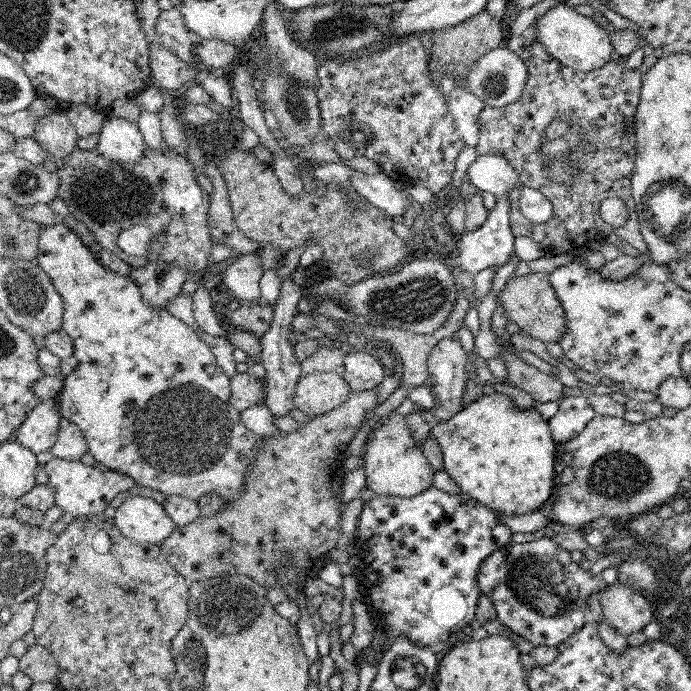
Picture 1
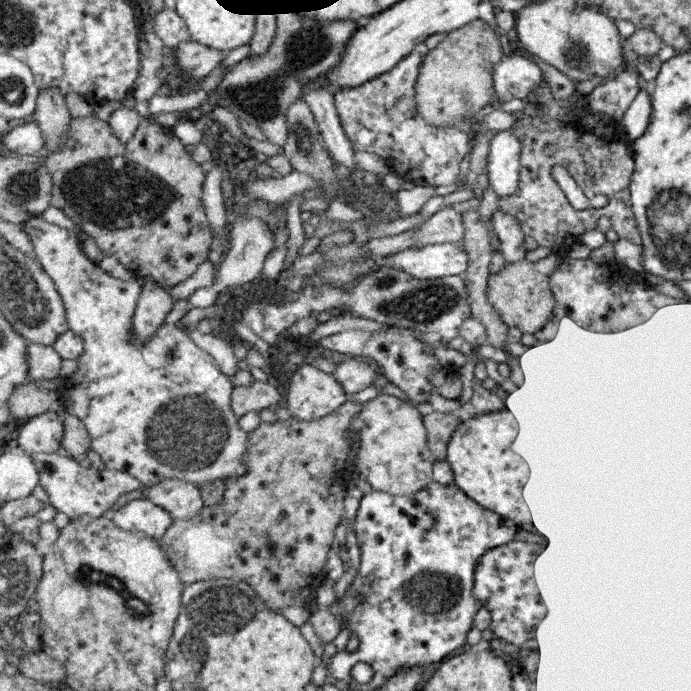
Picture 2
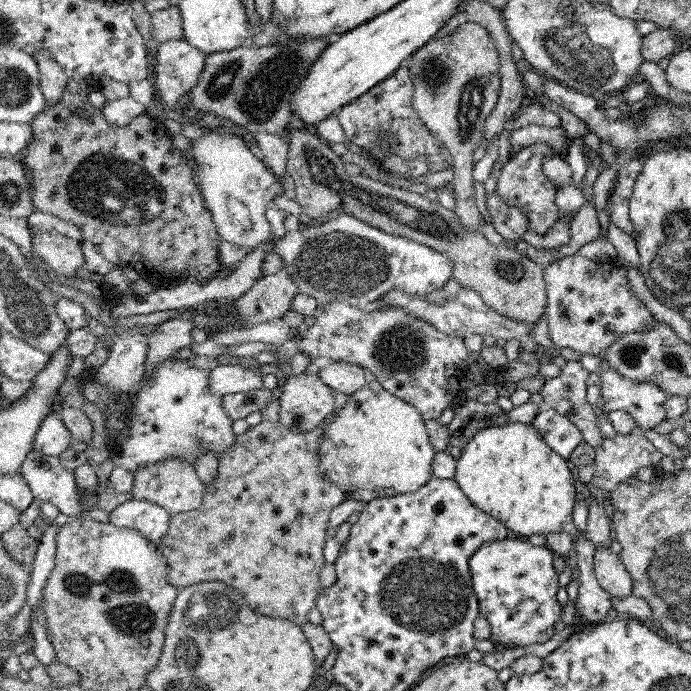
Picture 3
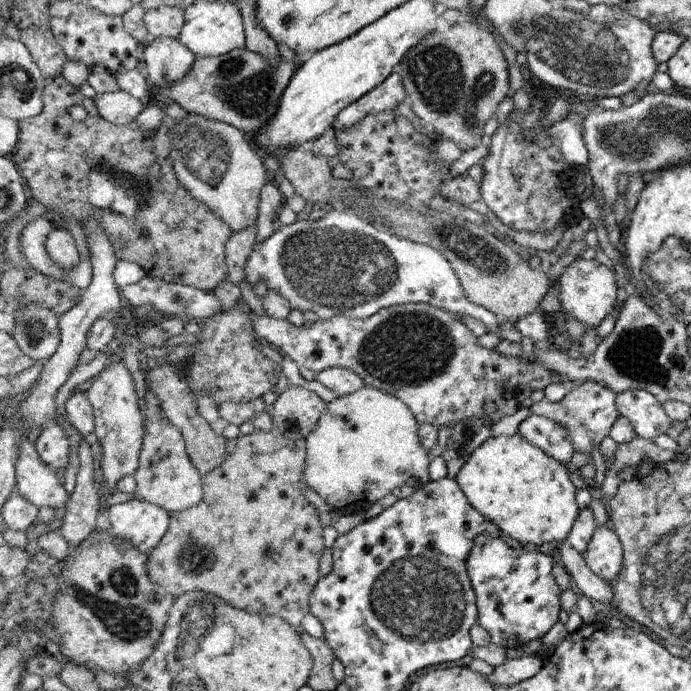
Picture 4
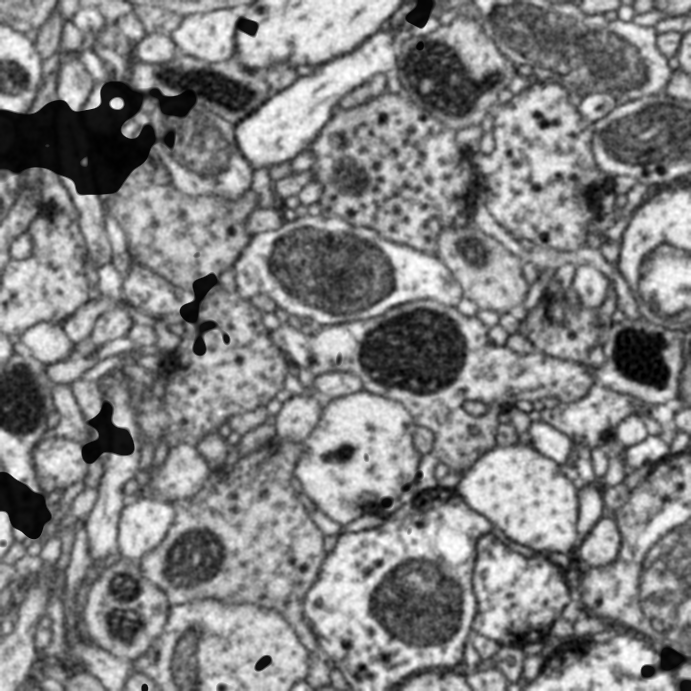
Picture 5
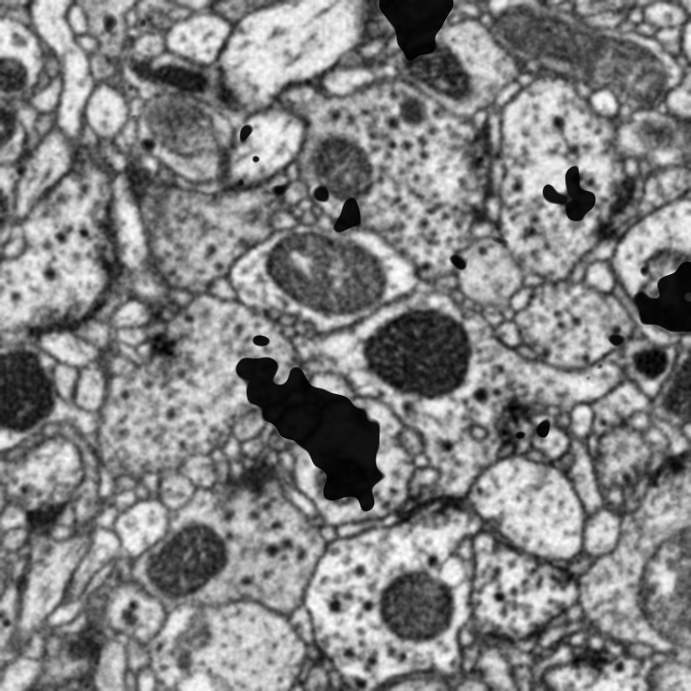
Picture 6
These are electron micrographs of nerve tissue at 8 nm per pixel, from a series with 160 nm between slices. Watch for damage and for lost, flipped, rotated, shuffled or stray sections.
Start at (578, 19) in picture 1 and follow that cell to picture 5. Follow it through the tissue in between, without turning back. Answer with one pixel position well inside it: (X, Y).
(561, 44)

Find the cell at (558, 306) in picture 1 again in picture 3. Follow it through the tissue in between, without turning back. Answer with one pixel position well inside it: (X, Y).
(513, 286)

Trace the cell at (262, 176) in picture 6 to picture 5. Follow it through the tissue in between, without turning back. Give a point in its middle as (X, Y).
(287, 125)

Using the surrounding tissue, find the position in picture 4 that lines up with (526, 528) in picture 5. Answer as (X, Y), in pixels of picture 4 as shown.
(526, 528)

